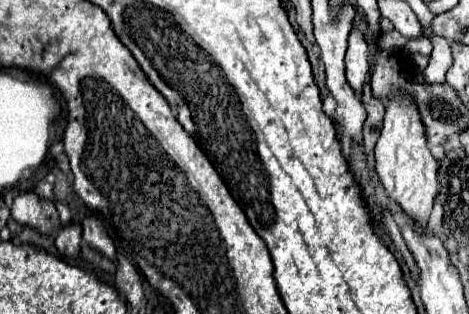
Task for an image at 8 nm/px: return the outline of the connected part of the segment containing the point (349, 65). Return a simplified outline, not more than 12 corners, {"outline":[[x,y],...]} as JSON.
{"outline":[[359,28],[349,34],[347,82],[361,92],[369,72],[367,42]]}

